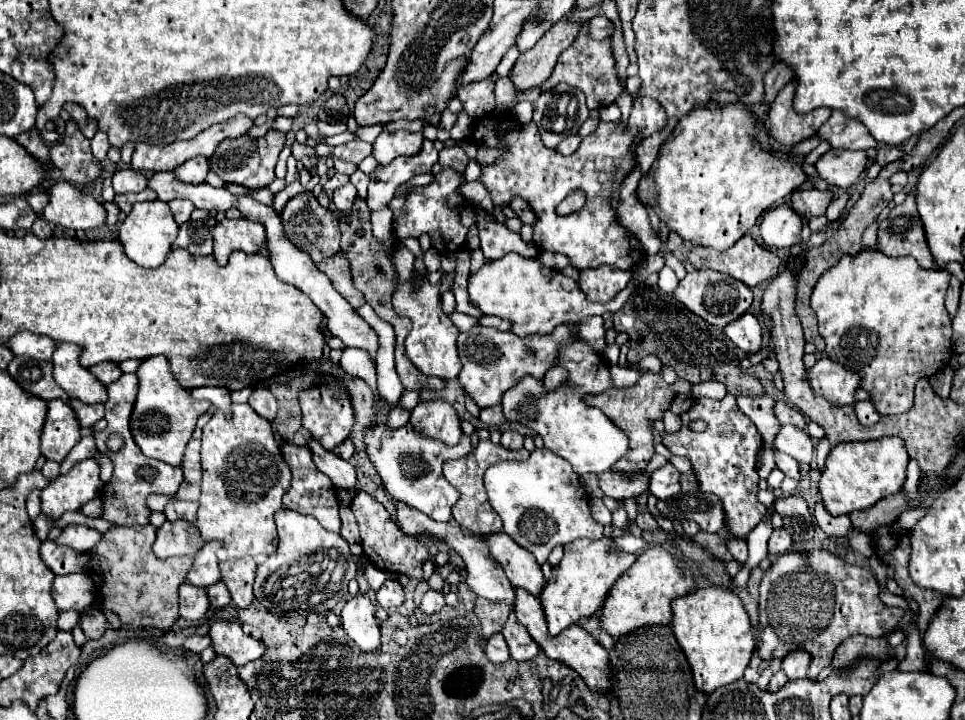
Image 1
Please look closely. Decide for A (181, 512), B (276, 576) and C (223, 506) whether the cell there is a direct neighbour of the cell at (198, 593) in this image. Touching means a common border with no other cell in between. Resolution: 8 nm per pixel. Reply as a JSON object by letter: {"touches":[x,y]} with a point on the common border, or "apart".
{"A":"apart","B":"apart","C":"apart"}

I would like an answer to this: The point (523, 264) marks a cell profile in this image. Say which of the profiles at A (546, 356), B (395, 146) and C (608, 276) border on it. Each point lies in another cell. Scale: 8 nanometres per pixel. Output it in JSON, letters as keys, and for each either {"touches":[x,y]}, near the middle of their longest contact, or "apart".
{"A":{"touches":[541,334]},"B":"apart","C":{"touches":[586,294]}}

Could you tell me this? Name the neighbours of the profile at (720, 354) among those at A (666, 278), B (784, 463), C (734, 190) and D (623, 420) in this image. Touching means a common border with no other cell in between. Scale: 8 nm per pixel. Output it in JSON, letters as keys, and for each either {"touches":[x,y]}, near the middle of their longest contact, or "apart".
{"A":{"touches":[663,291]},"B":"apart","C":"apart","D":{"touches":[685,379]}}

